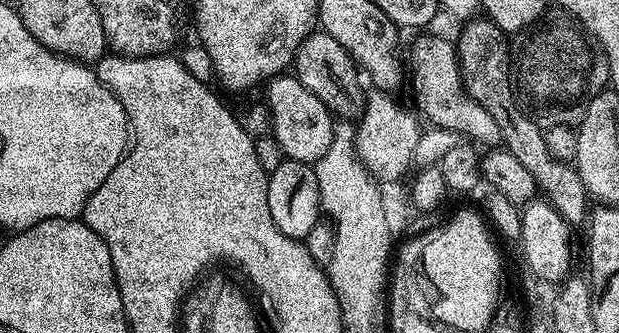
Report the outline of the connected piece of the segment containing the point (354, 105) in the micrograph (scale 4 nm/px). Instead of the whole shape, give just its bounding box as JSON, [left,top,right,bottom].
[293,31,367,121]

